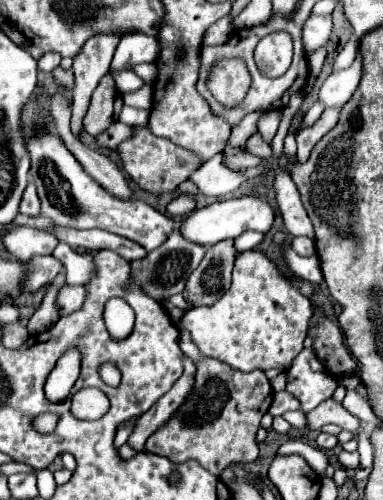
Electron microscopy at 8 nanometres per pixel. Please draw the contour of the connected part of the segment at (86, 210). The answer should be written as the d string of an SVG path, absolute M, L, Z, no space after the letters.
M40 132L28 142L30 174L38 190L42 204L42 216L50 216L56 224L66 228L100 228L124 238L130 238L144 246L148 252L160 248L174 230L174 220L160 214L142 200L122 202L100 188L82 168L80 162L64 148L62 140L54 132Z

